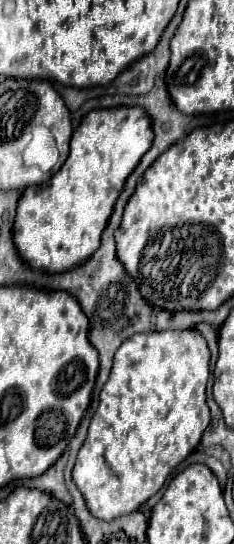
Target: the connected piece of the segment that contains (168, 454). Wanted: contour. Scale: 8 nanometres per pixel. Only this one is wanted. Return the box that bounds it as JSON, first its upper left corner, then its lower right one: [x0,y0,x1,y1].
[73,330,211,522]

